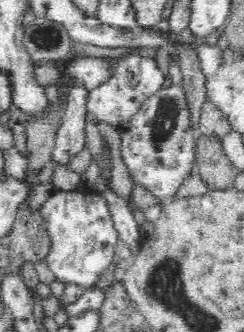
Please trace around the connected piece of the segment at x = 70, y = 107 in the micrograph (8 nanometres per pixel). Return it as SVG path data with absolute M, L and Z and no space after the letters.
M74 85L66 92L64 115L52 149L52 164L69 165L71 159L84 150L86 118L89 117L86 94L88 91L80 85Z

